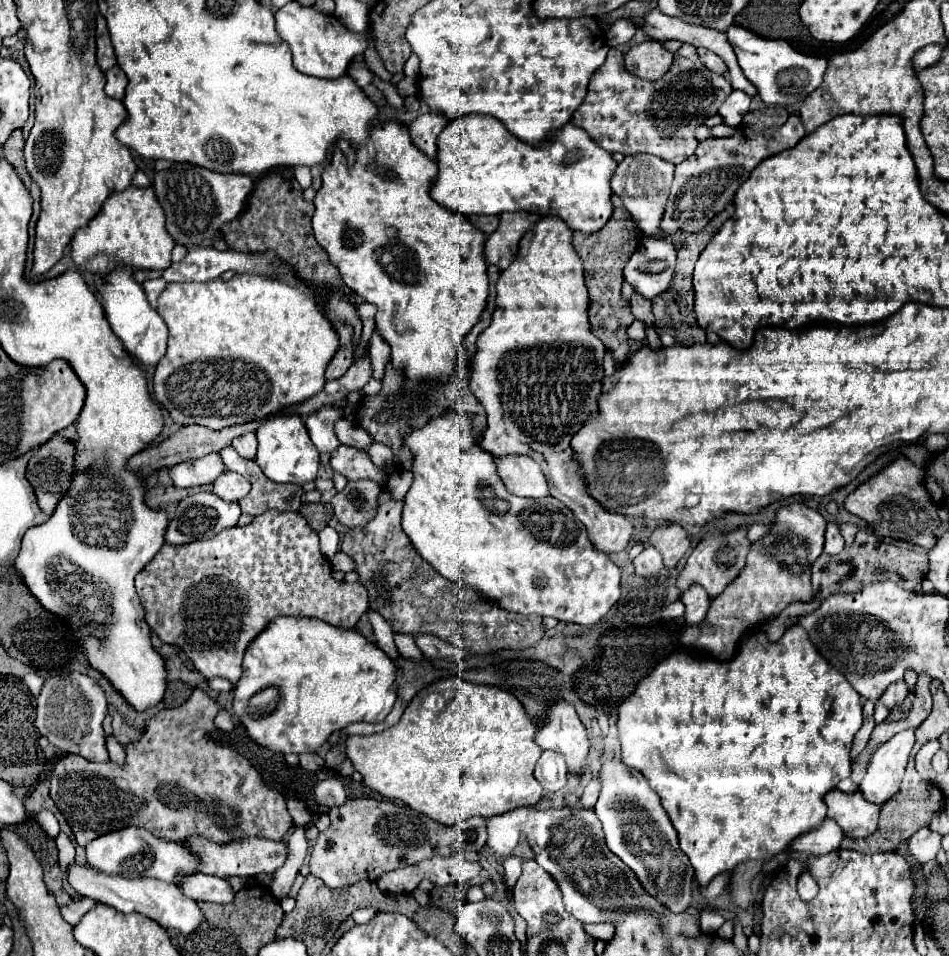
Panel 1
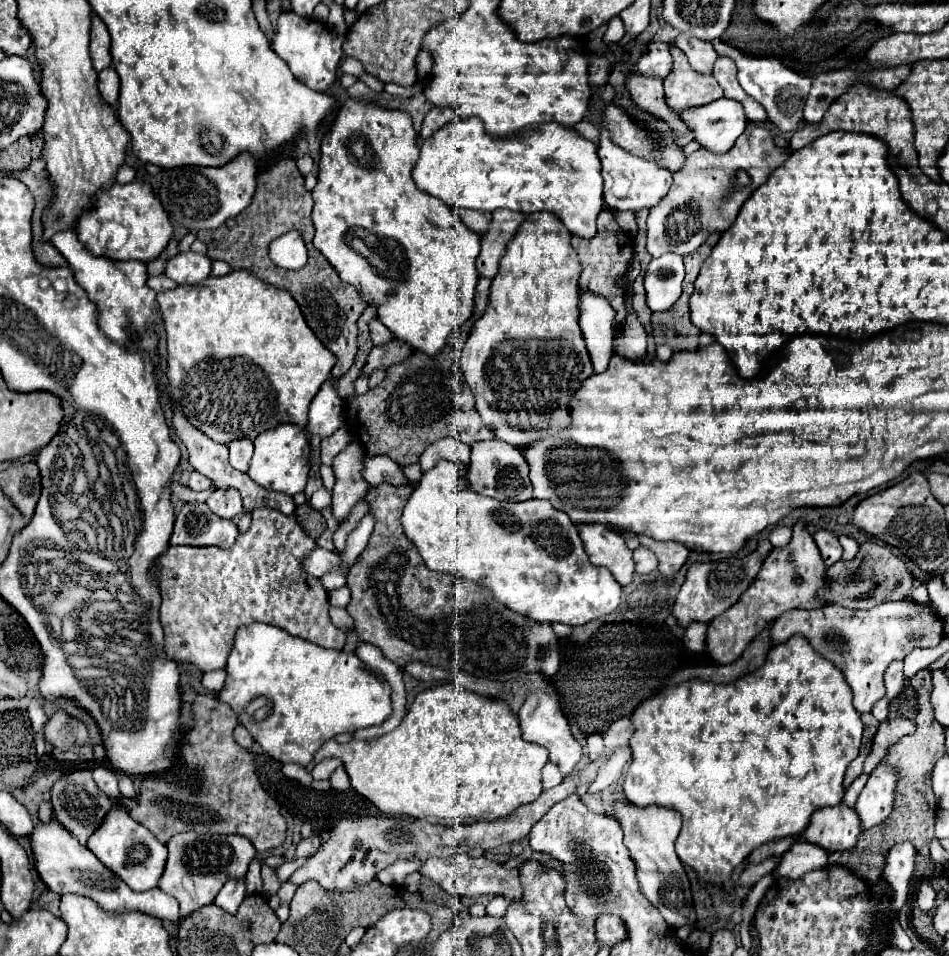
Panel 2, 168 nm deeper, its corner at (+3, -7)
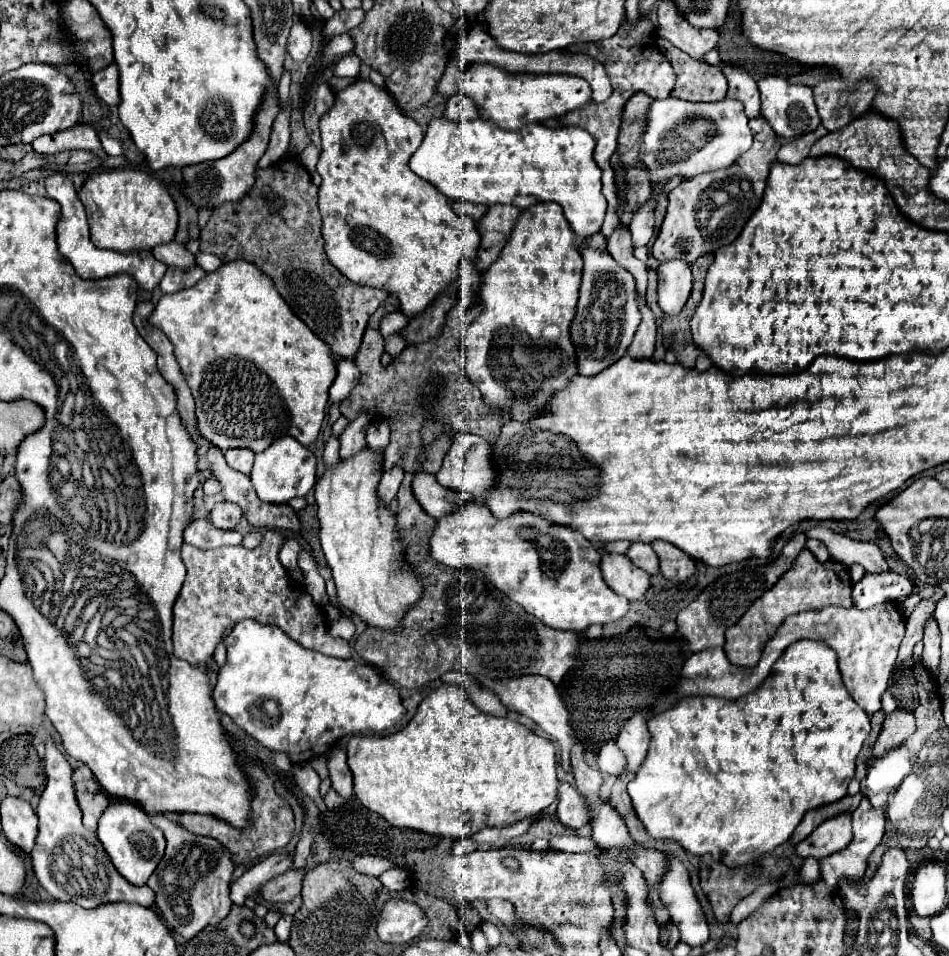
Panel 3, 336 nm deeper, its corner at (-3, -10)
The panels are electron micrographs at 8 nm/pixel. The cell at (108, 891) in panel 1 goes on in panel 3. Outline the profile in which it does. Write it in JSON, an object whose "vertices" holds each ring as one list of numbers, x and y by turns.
{"vertices":[[47,739,45,745,47,745,47,755,45,755,47,785,37,805,39,835,31,851,35,877,57,901,73,901,87,909,115,901,129,901,153,907,155,893,147,885,135,887,127,879,123,879,113,867,111,859,107,857,107,851,97,839,97,833,89,831,81,823,81,809,75,799,75,787,71,779,73,769,63,757,63,753,55,747,53,739]]}

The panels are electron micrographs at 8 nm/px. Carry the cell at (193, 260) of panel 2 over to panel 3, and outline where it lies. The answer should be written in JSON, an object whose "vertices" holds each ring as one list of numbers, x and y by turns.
{"vertices":[[169,241,167,245,155,245,155,249,151,249,151,253,155,255,155,259,163,261,165,265,173,265,179,269,187,269,195,265,195,255,189,253,185,249,183,243,177,241]]}

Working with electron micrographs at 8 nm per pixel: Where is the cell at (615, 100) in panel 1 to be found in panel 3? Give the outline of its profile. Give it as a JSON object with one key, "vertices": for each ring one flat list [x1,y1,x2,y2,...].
{"vertices":[[661,41,659,47,675,69,677,85,671,97,685,101,721,101,727,93,727,79,719,67,705,61,695,61,681,49,673,47,669,41]]}

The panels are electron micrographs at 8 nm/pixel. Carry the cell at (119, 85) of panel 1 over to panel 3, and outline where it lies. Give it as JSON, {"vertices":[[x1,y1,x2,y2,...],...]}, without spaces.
{"vertices":[[115,63,107,65,107,69,93,73,91,81,93,81,93,87,95,87,101,101,105,101,107,105,119,103,119,73,117,73]]}

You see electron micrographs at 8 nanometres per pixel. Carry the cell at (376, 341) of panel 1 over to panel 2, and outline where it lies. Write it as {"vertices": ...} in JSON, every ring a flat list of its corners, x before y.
{"vertices":[[373,318,373,320,369,322,369,332,371,332,371,340,373,340,375,346,381,346,381,344,389,342,389,338,393,338,391,332,389,332,377,318]]}

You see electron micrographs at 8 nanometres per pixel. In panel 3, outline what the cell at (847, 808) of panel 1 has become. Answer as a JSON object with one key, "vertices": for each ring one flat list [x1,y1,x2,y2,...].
{"vertices":[[841,813,837,817,823,821,807,839,803,839,797,847,797,853,805,859,821,859,831,853,837,853,839,849,845,849,851,843,851,839,851,813]]}

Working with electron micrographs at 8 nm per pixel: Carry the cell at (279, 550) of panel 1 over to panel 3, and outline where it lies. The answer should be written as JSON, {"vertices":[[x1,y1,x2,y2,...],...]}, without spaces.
{"vertices":[[267,531,263,543,257,549,245,549,241,545,219,549,199,549,183,545,181,555,187,565,187,579,173,607,175,657,191,665,209,661,223,629,243,619,255,619,263,625,277,625,305,649,341,659,351,657,349,643,329,635,325,617,313,603,309,593,303,587,289,585,287,571,277,557,283,539,285,537,281,533]]}

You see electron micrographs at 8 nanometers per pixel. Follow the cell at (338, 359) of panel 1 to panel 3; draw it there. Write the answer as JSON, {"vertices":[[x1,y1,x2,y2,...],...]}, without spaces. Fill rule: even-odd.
{"vertices":[[281,159,267,169,257,169,255,185,243,201,213,209,209,223,201,229,201,251,217,255,223,263,243,259,257,265,273,279,275,289,293,313,331,347,333,355,353,359,369,317,389,293,355,285,331,265,323,249,317,191,307,169,297,159],[267,193,285,199,285,207,279,213,269,213,263,197]]}

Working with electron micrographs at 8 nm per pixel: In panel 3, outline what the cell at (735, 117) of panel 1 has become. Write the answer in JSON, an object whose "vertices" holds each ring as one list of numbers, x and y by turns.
{"vertices":[[667,97,661,101,653,101,647,111,647,129,641,137,639,161,649,171,649,183,665,183,673,177,687,181,697,177,699,173,727,169,735,163,735,159,745,153,753,135,747,127,747,117,743,113,743,105,735,99,723,99,719,103,701,103,701,117,697,117,691,109,687,113,671,105,671,101,681,101,675,97]]}

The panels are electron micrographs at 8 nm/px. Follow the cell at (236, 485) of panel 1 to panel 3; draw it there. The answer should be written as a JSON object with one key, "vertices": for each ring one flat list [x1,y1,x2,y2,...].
{"vertices":[[221,501,213,507,213,511,209,513,209,519,215,527,219,529,235,529,239,519,241,519,241,509,239,505,235,503,229,503,229,501]]}

